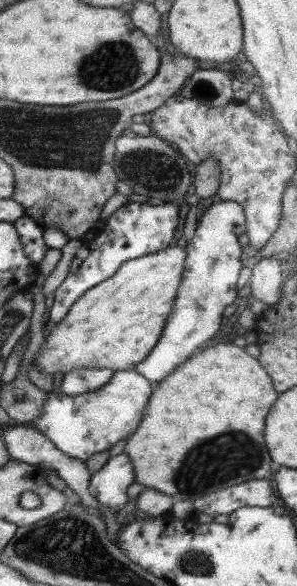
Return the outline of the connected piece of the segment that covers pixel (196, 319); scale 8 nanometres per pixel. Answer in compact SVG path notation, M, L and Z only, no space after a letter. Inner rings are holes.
M222 200L199 215L193 238L184 244L187 259L172 310L163 326L162 337L159 337L149 355L134 367L152 385L164 380L178 365L199 351L206 341L215 338L225 307L238 300L241 293L235 286L242 269L242 248L238 239L245 229L243 209L235 201Z

